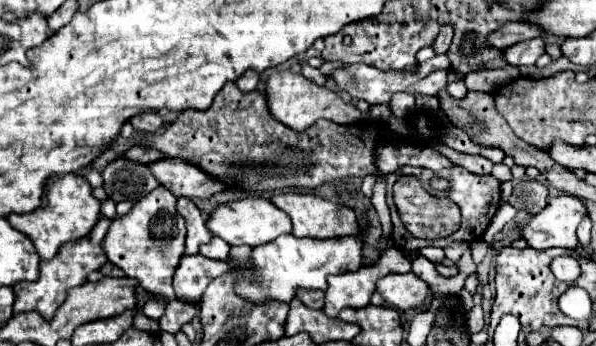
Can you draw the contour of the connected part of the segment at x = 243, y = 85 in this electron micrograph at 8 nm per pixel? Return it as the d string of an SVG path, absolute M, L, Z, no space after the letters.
M245 70L239 78L237 78L237 88L241 92L249 92L249 90L255 90L257 88L257 82L259 82L259 72L255 70Z

